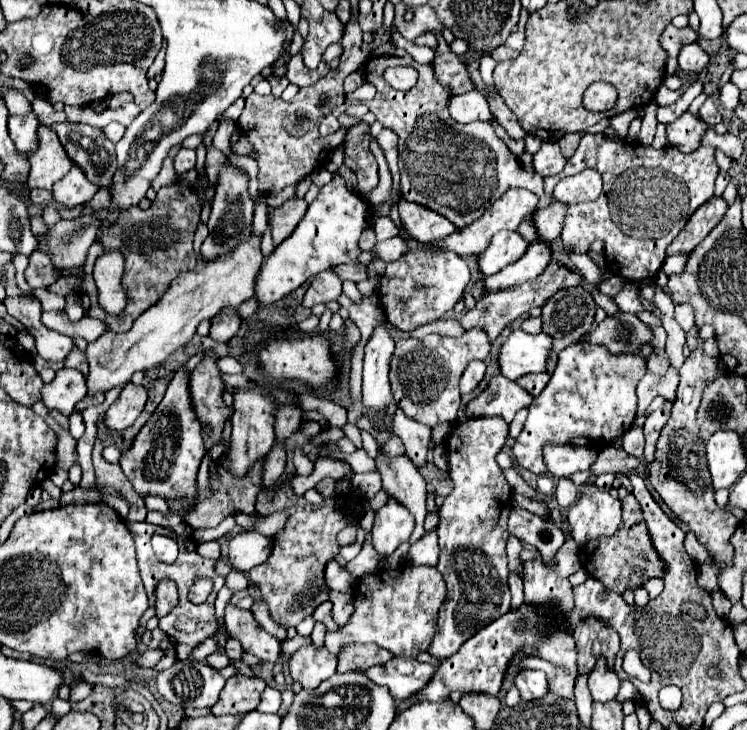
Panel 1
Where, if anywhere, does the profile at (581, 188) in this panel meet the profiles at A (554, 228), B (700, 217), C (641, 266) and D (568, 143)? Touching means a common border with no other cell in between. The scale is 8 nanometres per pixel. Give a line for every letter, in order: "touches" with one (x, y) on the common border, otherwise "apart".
A: touches (560, 201)
B: apart
C: touches (578, 174)
D: apart

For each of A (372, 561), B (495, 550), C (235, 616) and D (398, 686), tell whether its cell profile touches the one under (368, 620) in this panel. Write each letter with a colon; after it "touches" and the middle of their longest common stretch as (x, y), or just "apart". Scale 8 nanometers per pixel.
A: touches (371, 573)
B: touches (440, 606)
C: apart
D: touches (405, 656)

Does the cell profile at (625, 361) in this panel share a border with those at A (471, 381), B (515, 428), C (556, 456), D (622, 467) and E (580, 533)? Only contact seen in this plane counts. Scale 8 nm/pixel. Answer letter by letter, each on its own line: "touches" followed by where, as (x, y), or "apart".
A: apart
B: touches (523, 425)
C: touches (562, 444)
D: touches (604, 447)
E: apart

